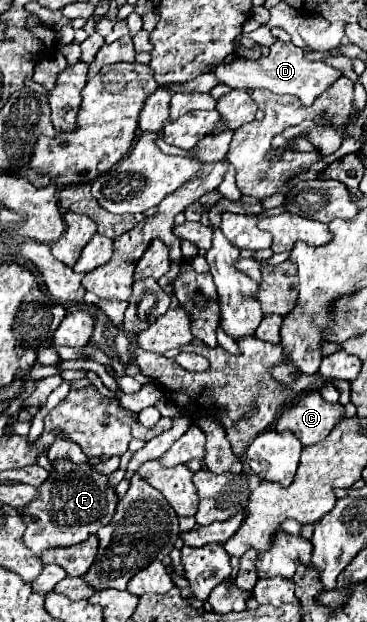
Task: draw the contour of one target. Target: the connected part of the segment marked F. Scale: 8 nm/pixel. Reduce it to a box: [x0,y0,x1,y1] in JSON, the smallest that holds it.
[21,458,119,556]

